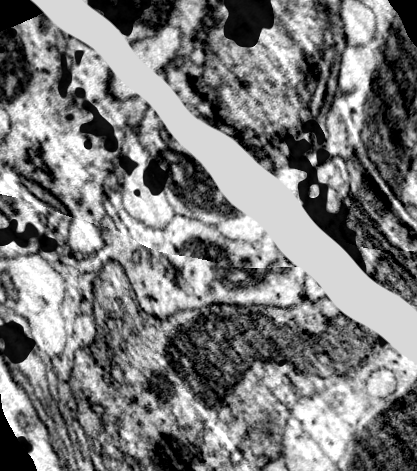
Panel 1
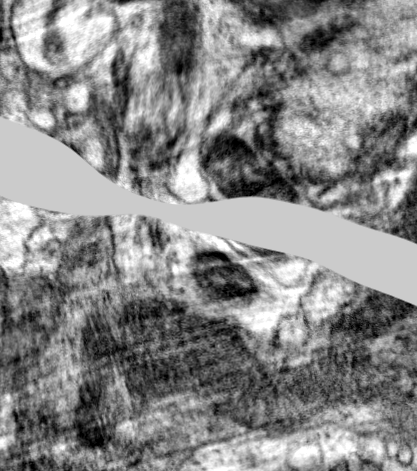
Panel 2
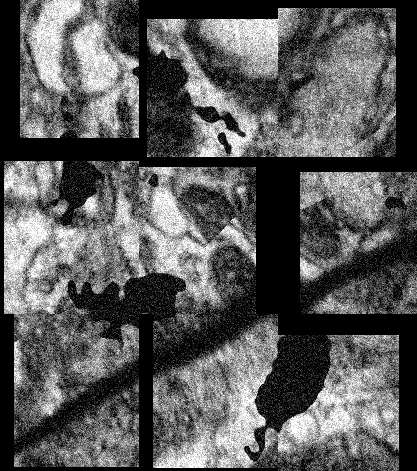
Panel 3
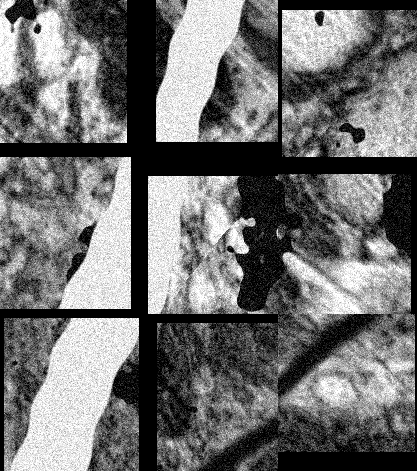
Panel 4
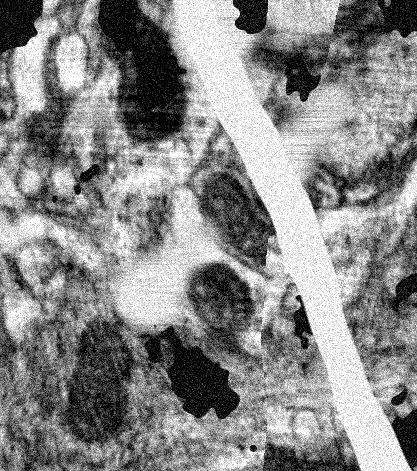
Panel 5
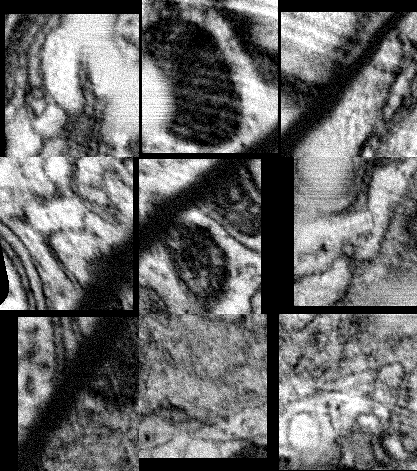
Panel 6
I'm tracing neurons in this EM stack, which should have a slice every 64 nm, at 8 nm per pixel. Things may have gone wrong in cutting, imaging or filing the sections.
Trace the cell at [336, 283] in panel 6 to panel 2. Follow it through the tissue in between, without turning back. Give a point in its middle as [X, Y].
[333, 291]

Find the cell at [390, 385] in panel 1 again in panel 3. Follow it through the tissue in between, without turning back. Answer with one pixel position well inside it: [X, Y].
[301, 427]

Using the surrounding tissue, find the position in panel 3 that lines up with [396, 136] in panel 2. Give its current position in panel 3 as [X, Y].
[416, 183]

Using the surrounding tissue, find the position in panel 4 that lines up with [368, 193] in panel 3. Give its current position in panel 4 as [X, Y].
[366, 186]

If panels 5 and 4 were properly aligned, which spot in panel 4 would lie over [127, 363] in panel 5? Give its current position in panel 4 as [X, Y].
[199, 358]

